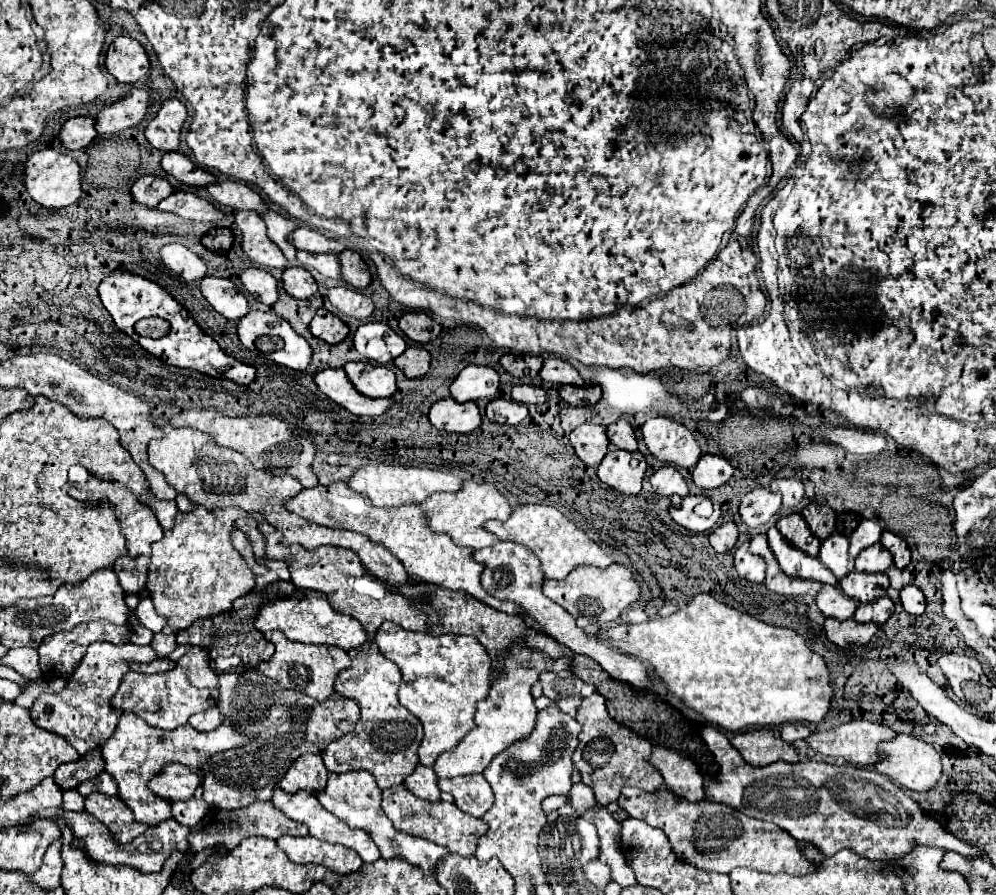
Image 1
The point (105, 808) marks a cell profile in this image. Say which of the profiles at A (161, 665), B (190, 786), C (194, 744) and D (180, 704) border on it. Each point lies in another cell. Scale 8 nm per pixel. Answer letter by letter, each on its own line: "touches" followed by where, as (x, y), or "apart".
A: apart
B: apart
C: touches (132, 811)
D: apart

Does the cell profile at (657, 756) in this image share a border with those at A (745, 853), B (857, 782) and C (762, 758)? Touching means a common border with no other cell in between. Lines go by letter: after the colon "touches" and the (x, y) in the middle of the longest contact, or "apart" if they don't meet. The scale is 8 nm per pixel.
A: touches (682, 796)
B: touches (704, 786)
C: apart

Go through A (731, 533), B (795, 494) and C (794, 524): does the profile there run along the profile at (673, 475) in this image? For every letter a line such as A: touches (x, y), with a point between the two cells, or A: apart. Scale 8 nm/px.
A: apart
B: apart
C: apart

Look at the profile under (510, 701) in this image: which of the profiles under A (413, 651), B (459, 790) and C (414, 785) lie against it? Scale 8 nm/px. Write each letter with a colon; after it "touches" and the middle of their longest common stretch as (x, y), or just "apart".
A: touches (471, 729)
B: touches (460, 775)
C: touches (435, 772)

